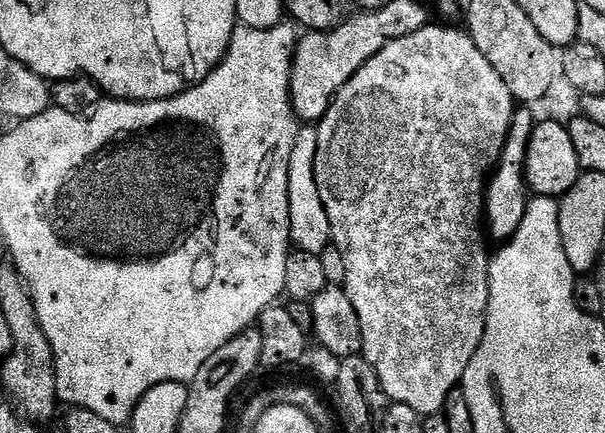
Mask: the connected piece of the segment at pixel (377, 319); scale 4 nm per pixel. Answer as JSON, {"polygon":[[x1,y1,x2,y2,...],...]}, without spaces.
{"polygon":[[428,25,416,33,408,33,384,45,376,57,368,60,342,86,326,116,316,125,316,189,320,189,320,201,324,201,324,209,328,213,332,243,343,254,347,273,344,288,356,309,362,330,361,354,370,362,372,369,376,369,376,377,380,377,380,385,387,397,396,403,412,405,412,409,424,417,441,412,448,393,452,393,461,384,464,369,468,369,468,361,472,361,484,337,492,258,491,252,486,252,487,236,484,234,486,184,488,173,493,172,498,165,516,110,516,100,508,85,504,85,504,77,500,77,500,73,488,65,488,57,476,49,469,34,465,30,457,31,450,27,454,25,434,26]]}

